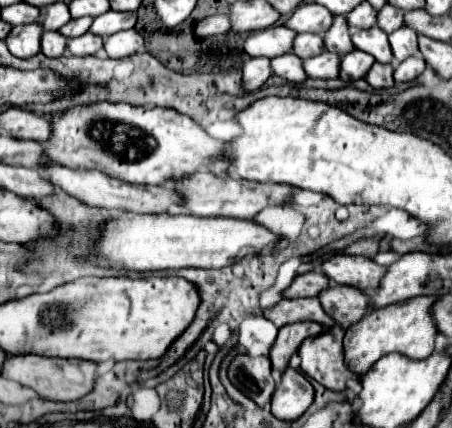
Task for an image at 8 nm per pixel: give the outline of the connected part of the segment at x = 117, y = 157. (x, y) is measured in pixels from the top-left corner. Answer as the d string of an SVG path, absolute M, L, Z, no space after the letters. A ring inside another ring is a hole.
M94 102L76 104L66 112L48 116L52 134L44 146L44 154L70 168L100 170L132 184L162 186L168 180L192 174L206 164L214 174L224 174L228 162L220 158L224 144L210 138L188 116L162 106L134 106L126 102Z

